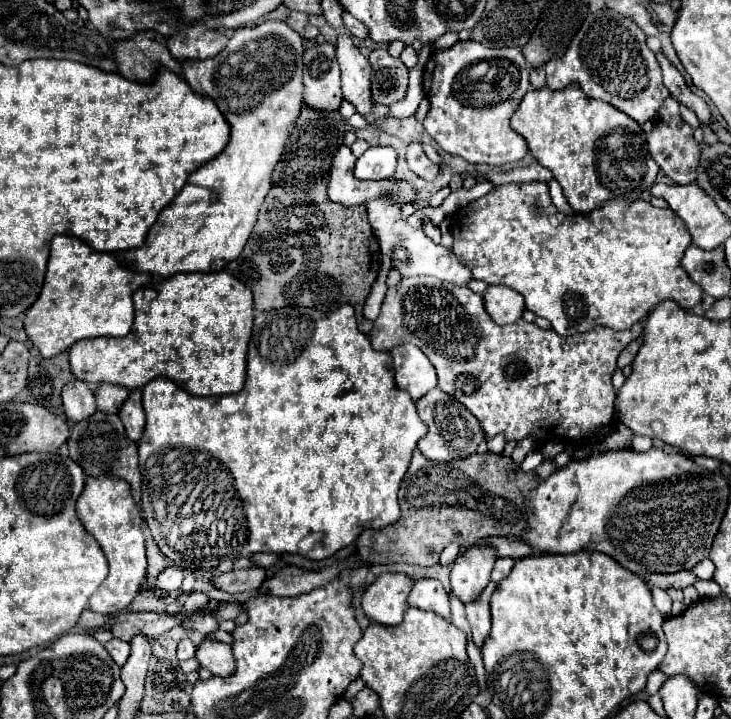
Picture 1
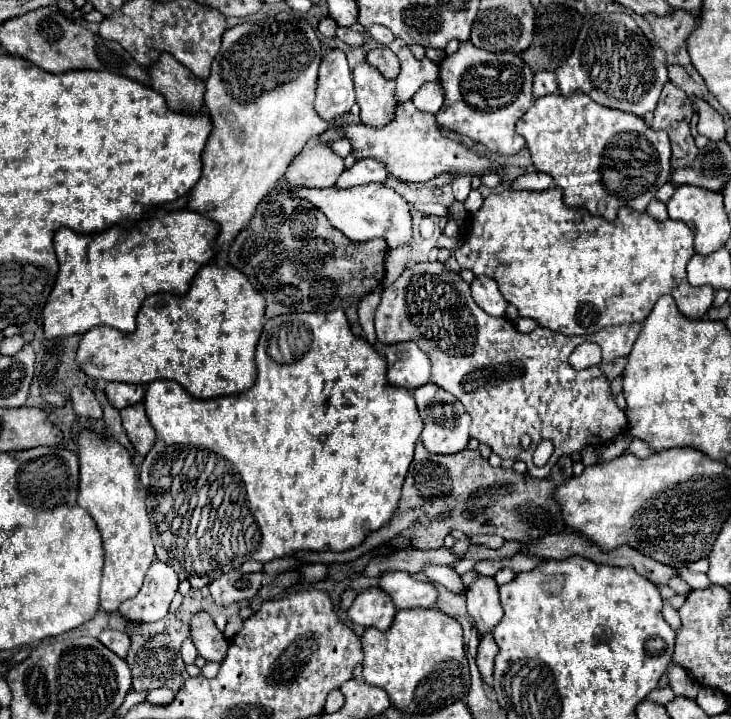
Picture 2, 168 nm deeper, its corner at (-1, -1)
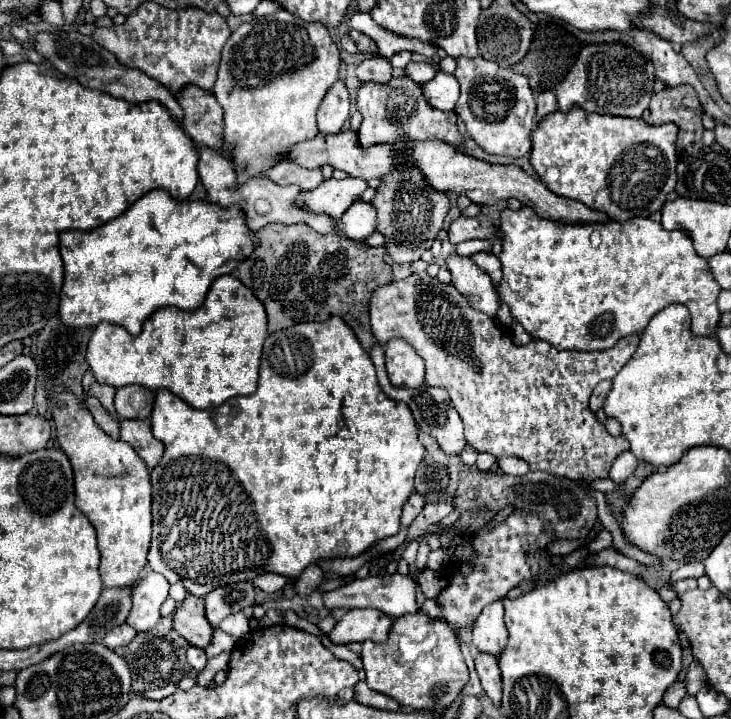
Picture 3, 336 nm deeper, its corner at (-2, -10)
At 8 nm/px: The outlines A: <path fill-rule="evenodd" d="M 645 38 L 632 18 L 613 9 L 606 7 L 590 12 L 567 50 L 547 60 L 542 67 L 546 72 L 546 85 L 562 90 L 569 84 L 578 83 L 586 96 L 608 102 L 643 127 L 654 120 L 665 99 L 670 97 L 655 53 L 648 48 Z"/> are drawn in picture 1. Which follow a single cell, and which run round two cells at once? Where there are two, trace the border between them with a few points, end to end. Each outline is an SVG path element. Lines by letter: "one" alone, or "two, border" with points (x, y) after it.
A: one

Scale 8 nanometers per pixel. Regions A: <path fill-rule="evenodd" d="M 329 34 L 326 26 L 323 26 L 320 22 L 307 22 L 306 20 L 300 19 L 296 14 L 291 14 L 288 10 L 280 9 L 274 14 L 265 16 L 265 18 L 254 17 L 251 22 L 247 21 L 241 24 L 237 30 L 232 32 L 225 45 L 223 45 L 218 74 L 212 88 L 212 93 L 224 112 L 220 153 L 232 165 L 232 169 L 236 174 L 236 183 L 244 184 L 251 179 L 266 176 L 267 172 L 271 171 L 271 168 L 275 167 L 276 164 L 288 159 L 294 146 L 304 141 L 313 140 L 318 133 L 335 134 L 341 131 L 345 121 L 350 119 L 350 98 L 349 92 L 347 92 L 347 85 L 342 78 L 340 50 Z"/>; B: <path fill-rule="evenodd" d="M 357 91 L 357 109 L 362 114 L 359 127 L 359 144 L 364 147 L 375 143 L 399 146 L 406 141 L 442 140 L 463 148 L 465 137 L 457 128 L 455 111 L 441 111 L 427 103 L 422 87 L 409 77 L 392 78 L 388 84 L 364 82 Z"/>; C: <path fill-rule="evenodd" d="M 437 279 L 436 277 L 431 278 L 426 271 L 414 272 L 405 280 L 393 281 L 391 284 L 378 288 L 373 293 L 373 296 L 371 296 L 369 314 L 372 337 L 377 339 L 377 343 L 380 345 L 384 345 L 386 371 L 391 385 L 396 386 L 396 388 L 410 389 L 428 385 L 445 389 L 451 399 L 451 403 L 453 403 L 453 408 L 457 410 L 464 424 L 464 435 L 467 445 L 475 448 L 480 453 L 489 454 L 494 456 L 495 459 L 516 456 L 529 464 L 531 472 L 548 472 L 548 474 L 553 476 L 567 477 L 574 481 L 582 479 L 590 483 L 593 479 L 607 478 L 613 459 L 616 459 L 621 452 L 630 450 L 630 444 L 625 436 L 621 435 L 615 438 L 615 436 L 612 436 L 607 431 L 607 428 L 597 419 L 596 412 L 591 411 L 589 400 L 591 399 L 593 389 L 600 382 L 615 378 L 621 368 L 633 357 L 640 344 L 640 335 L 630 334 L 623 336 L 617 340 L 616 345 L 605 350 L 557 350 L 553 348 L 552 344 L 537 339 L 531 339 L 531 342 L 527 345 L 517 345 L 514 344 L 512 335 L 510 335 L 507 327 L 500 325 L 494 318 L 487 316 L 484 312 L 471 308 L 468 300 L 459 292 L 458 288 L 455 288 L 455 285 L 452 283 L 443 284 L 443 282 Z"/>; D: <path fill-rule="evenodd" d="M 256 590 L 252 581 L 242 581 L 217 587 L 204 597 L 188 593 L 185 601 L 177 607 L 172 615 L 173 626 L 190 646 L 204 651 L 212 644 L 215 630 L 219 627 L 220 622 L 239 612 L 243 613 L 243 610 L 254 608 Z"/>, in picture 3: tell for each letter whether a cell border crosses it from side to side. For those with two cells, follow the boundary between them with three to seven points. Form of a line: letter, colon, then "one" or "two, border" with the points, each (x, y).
A: two, border (341, 78), (338, 78), (328, 88), (316, 109), (315, 120), (318, 132)
B: one
C: two, border (383, 344), (394, 338), (404, 339), (423, 360), (424, 381), (426, 384)
D: two, border (204, 597), (206, 619), (215, 628)

